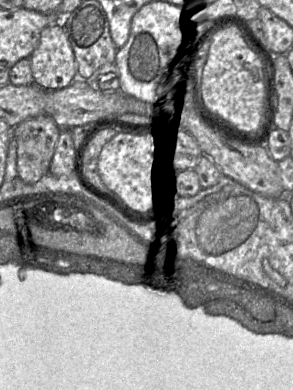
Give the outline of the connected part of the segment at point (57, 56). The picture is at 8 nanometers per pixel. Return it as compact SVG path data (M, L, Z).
M55 22L42 30L38 46L29 59L34 84L44 90L63 89L78 79L75 54L61 22Z

